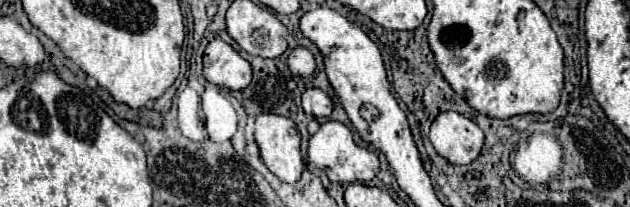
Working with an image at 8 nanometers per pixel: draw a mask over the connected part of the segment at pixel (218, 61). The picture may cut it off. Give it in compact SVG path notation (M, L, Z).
M213 39L205 47L203 75L213 85L239 91L251 83L251 65L229 43Z

